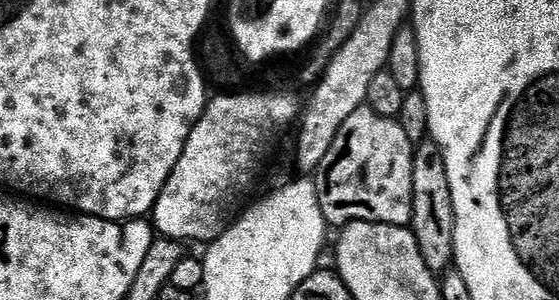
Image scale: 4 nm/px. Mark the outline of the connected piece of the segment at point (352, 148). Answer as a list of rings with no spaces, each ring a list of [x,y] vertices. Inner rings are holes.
[[[364,106],[356,110],[353,114],[349,114],[349,118],[345,118],[345,122],[341,126],[341,130],[337,130],[337,138],[333,138],[333,146],[329,146],[329,154],[325,154],[323,164],[319,168],[317,175],[314,177],[315,189],[319,195],[319,208],[323,212],[323,217],[327,219],[328,225],[344,226],[353,220],[364,220],[371,223],[389,223],[393,226],[410,225],[411,215],[413,214],[413,158],[415,157],[415,148],[413,141],[406,134],[406,130],[398,119],[383,117],[379,113],[375,113],[371,107]]]

